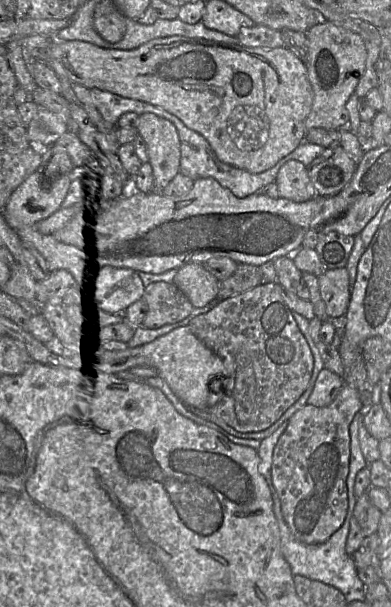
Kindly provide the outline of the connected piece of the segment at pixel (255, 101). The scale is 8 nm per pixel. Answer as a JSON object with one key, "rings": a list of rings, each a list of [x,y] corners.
{"rings":[[[170,36],[153,39],[138,48],[131,50],[102,48],[97,45],[79,41],[52,39],[48,48],[47,65],[59,76],[87,88],[107,90],[125,98],[136,99],[153,106],[162,108],[179,118],[186,127],[201,134],[210,144],[217,158],[228,165],[243,169],[253,174],[261,173],[273,167],[280,159],[296,149],[305,139],[305,120],[309,115],[313,103],[313,90],[307,75],[306,64],[293,52],[282,47],[262,48],[245,47],[206,39],[192,39],[183,36]]]}

